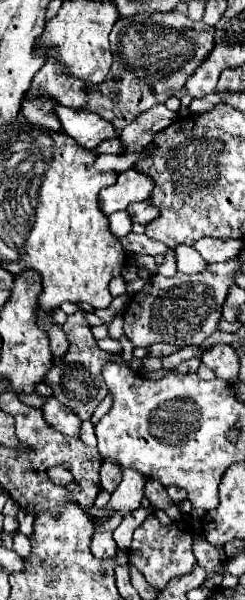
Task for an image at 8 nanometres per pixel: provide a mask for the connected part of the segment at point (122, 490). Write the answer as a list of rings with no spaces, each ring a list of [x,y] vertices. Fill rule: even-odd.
[[[124,469],[124,479],[118,485],[118,489],[112,493],[108,505],[104,509],[96,509],[90,507],[90,515],[94,519],[104,519],[114,515],[116,511],[122,513],[122,517],[126,517],[130,511],[140,507],[140,501],[144,497],[144,485],[146,485],[146,477],[140,475],[138,471],[132,469]]]

